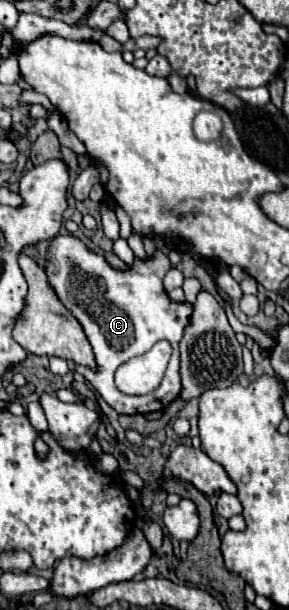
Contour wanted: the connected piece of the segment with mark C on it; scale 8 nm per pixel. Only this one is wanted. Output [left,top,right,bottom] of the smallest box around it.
[45,235,191,415]

